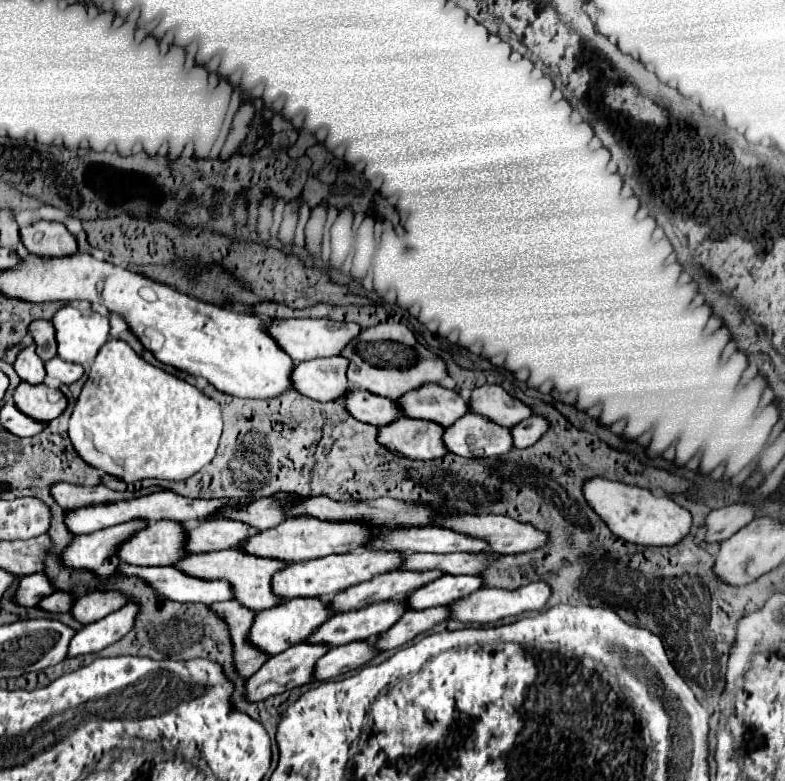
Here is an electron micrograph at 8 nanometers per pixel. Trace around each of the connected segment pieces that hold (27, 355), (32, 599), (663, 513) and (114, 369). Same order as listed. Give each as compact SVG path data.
M27 345L23 347L19 353L17 353L17 359L15 359L15 371L17 375L27 381L27 383L41 383L45 379L45 367L43 367L43 361L41 357L37 357L35 353L35 345Z
M33 573L33 575L21 577L15 601L23 607L35 607L41 599L49 597L49 593L55 593L55 591L57 589L49 585L49 577L45 577L45 573Z
M589 479L583 485L583 495L589 505L593 505L595 513L607 523L607 527L629 543L639 545L677 545L691 533L693 517L687 509L679 507L669 497L655 497L651 491L641 487L623 485L607 479Z
M111 339L99 349L69 419L69 439L79 457L127 483L145 477L187 479L213 459L221 429L221 407L215 399L165 369L147 363L121 339Z

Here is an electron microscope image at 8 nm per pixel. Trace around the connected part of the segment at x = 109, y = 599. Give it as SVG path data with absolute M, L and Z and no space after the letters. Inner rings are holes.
M93 591L93 593L87 593L85 597L79 597L71 613L77 621L87 625L117 611L127 603L127 599L129 597L125 597L125 593L119 593L119 591Z

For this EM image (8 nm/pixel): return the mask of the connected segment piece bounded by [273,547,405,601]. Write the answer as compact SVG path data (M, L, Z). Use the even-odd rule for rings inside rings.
M359 549L353 553L343 553L343 555L329 555L329 557L321 557L321 559L313 559L307 563L291 563L289 567L285 567L283 571L275 573L273 577L273 591L287 599L293 597L321 597L321 599L329 599L333 597L333 593L341 593L341 589L353 587L357 583L369 581L381 573L389 573L389 571L397 571L401 569L405 561L405 553L381 553L381 549Z

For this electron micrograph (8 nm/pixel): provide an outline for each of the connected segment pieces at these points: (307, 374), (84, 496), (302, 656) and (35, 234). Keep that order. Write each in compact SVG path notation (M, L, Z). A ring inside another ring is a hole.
M327 357L295 363L293 369L293 387L315 401L341 401L349 393L347 381L349 359L345 357Z
M55 483L51 487L51 495L65 511L93 507L93 505L105 505L105 503L113 503L113 501L125 501L125 499L133 499L133 497L141 497L141 495L149 495L149 493L159 493L159 491L165 491L165 487L155 485L155 487L141 489L141 491L113 491L105 485L77 487L77 485L69 485L69 483Z
M303 641L303 643L297 643L297 645L289 647L287 651L279 653L279 655L269 657L269 661L255 675L249 677L247 697L251 701L261 701L261 699L267 699L271 695L283 693L291 687L311 683L315 679L315 665L327 651L329 651L329 645L325 645L325 643L307 643L307 641Z
M39 221L21 229L21 241L37 257L69 257L77 253L77 241L59 221Z

